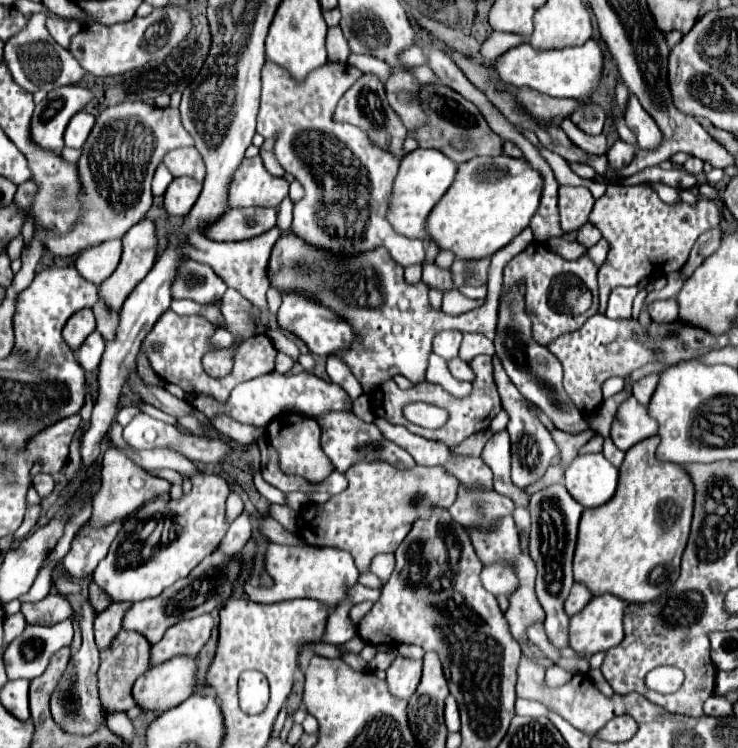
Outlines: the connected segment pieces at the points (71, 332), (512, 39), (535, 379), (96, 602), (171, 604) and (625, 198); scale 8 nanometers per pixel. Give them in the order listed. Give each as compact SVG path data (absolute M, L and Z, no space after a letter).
M82 309L76 311L74 317L68 319L62 337L66 339L66 343L72 347L72 351L78 351L78 347L82 347L86 335L90 335L96 329L96 319L92 309Z
M490 33L490 37L482 43L482 55L486 55L486 59L498 59L512 47L518 47L526 41L528 37L516 33Z
M514 291L514 295L504 295L500 299L500 315L498 315L498 331L496 331L496 355L500 357L506 373L510 375L512 383L518 387L518 391L554 421L554 425L560 431L566 433L580 433L588 429L588 419L580 415L580 411L566 399L564 387L562 387L562 365L558 359L542 345L534 343L530 339L530 317L524 311L522 303L522 291Z
M90 581L88 591L90 591L90 603L94 605L96 613L102 613L102 611L106 611L106 609L112 605L110 597L106 595L106 591L102 591L102 589L100 589L100 587L98 587L94 581Z
M214 551L208 555L194 571L190 571L188 577L176 581L172 587L162 591L162 595L138 601L132 605L132 609L126 613L124 619L124 629L138 631L150 639L150 643L158 643L166 629L176 625L182 619L192 619L204 613L212 613L214 609L220 609L226 599L234 593L234 587L240 581L240 571L242 571L242 553L234 555L224 555L220 551Z
M610 185L606 195L596 201L590 213L590 221L600 229L600 233L610 243L608 257L598 271L598 313L606 313L608 295L612 293L612 289L636 285L642 279L656 279L660 275L680 271L688 261L690 249L696 243L696 239L702 233L720 227L722 209L718 201L712 199L698 199L694 205L682 201L666 205L646 185Z

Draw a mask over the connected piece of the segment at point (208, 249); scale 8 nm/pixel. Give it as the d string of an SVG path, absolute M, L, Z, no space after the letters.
M274 227L274 231L268 231L266 235L260 235L258 239L248 239L242 243L218 243L212 239L194 239L194 261L198 263L208 263L224 281L228 287L238 289L250 303L258 305L262 311L262 323L268 329L268 305L266 305L266 291L270 287L268 279L268 261L274 243L280 237L280 229Z

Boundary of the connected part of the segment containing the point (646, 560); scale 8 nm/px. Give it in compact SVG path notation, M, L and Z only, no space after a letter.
M654 435L630 447L620 467L620 483L614 499L610 499L606 507L584 509L582 513L578 547L574 553L574 579L586 583L592 595L612 593L626 603L646 603L666 591L680 575L680 557L686 549L694 515L694 483L682 465L666 463L656 457L658 443L660 437Z

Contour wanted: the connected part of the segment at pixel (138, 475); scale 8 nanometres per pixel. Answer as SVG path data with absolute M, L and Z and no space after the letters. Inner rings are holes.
M108 449L104 453L100 473L102 473L102 483L104 485L102 485L102 491L100 491L98 499L94 499L92 517L88 519L90 527L106 527L114 521L126 519L132 511L142 507L142 503L148 503L154 497L168 498L170 492L170 483L168 481L148 475L144 469L130 463L130 459L124 457L118 449Z

